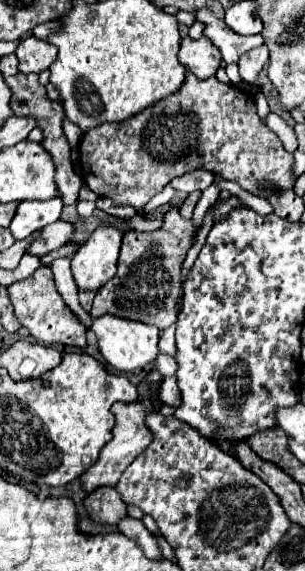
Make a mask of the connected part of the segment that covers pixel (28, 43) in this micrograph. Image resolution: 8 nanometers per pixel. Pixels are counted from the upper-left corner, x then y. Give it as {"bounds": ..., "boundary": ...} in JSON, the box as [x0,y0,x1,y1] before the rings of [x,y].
{"bounds":[17,36,57,74],"boundary":[[[25,36],[17,48],[17,58],[19,58],[19,72],[39,74],[51,66],[51,62],[57,58],[57,50],[45,40]]]}

